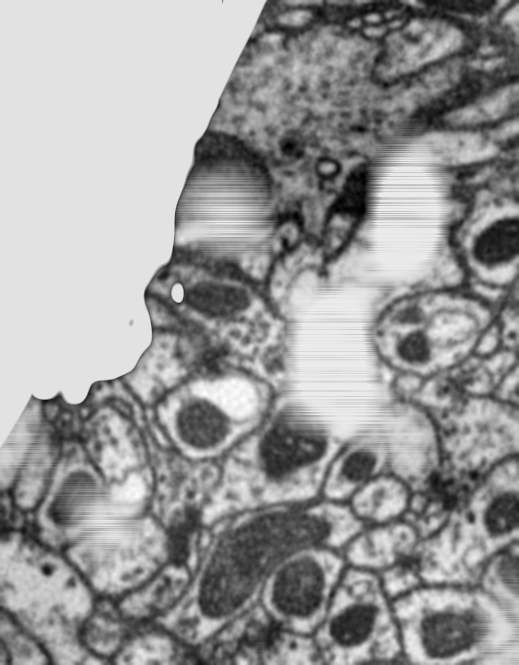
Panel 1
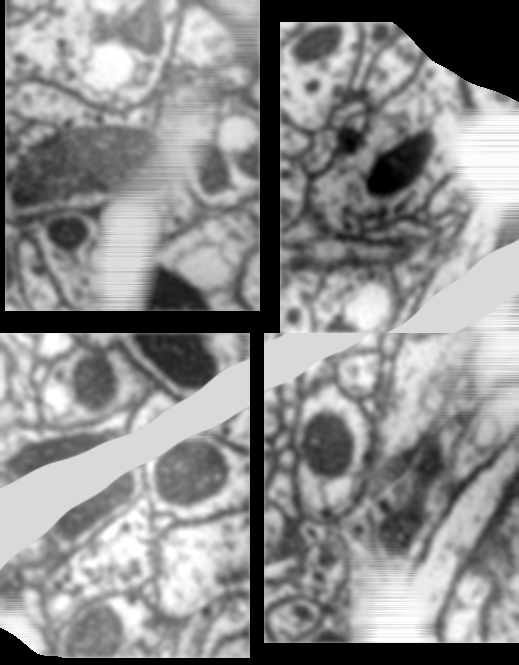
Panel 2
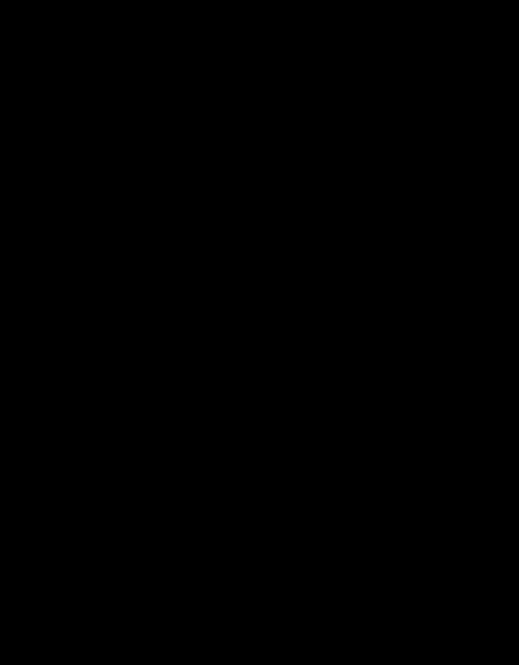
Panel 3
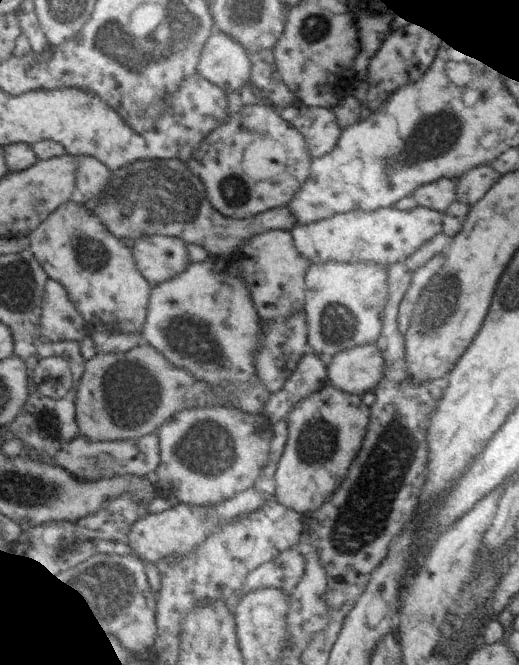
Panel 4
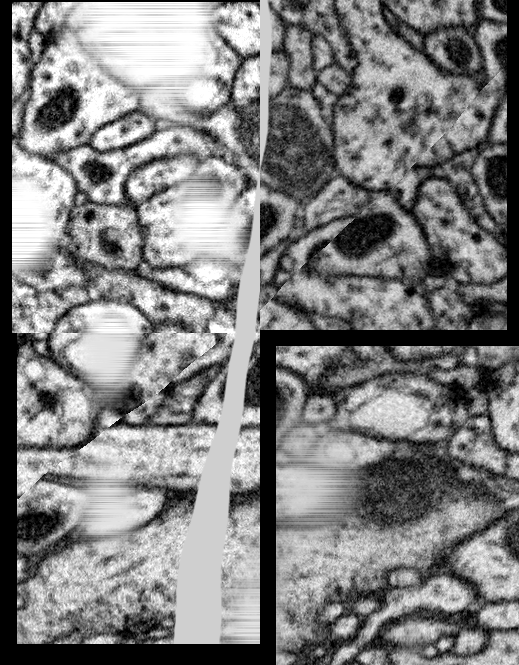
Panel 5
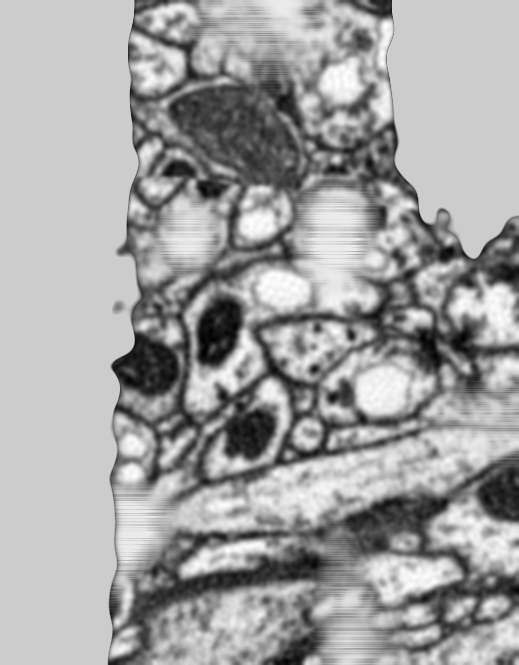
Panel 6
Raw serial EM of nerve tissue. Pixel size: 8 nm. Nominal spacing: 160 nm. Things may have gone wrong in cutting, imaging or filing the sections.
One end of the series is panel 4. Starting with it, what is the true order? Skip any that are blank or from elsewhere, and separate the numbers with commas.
4, 2, 6, 5, 1

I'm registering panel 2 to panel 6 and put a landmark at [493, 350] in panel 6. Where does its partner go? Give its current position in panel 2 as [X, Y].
[404, 193]

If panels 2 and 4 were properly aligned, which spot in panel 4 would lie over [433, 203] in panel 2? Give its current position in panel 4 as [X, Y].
[441, 193]

